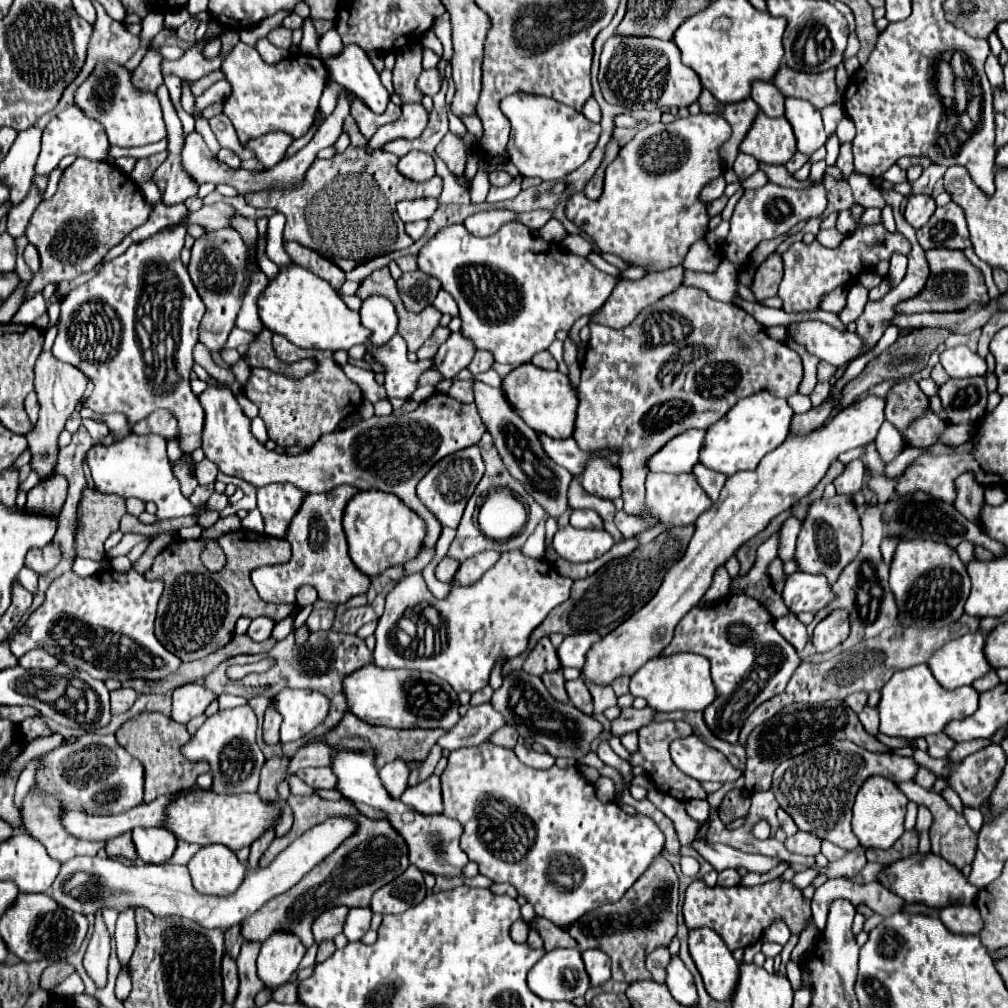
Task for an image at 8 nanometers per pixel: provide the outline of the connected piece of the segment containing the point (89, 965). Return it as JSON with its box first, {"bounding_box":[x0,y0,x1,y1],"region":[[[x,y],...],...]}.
{"bounding_box":[84,920,110,988],"region":[[[100,920],[100,924],[96,922],[94,936],[84,954],[84,968],[98,988],[104,988],[108,982],[108,956],[110,956],[110,934],[104,922]]]}

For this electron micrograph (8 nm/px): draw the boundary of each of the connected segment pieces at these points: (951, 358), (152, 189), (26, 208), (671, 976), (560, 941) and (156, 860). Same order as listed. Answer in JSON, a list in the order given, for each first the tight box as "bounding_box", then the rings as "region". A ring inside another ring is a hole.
[{"bounding_box":[940,346,986,378],"region":[[[966,346],[946,348],[940,354],[940,364],[950,374],[950,378],[968,378],[986,374],[986,362]]]},{"bounding_box":[140,180,160,202],"region":[[[148,180],[146,184],[142,184],[140,186],[140,190],[142,190],[142,194],[144,194],[144,198],[148,200],[148,202],[160,202],[160,190],[158,190],[158,186],[152,182],[152,180]]]},{"bounding_box":[6,188,40,238],"region":[[[32,188],[28,192],[28,196],[10,208],[8,212],[8,224],[6,224],[6,232],[14,238],[22,236],[26,232],[26,226],[28,226],[28,220],[32,216],[32,212],[36,210],[36,206],[40,204],[40,190],[38,188]]]},{"bounding_box":[666,954,696,1006],"region":[[[674,954],[670,958],[670,964],[666,966],[666,986],[672,992],[672,996],[684,1004],[684,1006],[696,1006],[696,986],[692,974],[686,970],[684,962],[680,960],[680,954]]]},{"bounding_box":[532,918,578,952],"region":[[[536,918],[532,926],[544,938],[544,948],[548,952],[554,948],[576,948],[578,946],[578,942],[566,930],[558,928],[556,924],[550,924],[550,920],[546,920],[546,918]]]},{"bounding_box":[132,828,178,864],"region":[[[134,828],[132,840],[138,856],[148,864],[162,864],[174,856],[178,840],[172,832],[162,828]]]}]

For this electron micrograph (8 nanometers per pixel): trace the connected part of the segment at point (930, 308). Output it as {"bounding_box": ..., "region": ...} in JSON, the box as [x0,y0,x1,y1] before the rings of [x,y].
{"bounding_box":[896,248,988,314],"region":[[[934,248],[926,252],[928,264],[930,264],[930,278],[922,294],[918,294],[912,300],[902,302],[896,310],[902,314],[914,314],[914,312],[952,312],[962,310],[970,302],[988,302],[988,292],[984,284],[982,272],[964,256],[962,250],[946,250],[946,248]]]}

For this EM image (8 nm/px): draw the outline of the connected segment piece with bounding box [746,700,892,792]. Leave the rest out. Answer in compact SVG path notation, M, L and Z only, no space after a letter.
M830 700L822 704L792 704L782 708L772 720L752 730L746 746L746 790L768 790L772 786L772 772L776 766L790 756L798 756L810 748L828 744L830 740L850 740L866 750L872 752L892 752L888 746L884 746L878 738L868 734L858 720L858 714L852 712L852 708L846 708L840 700Z

